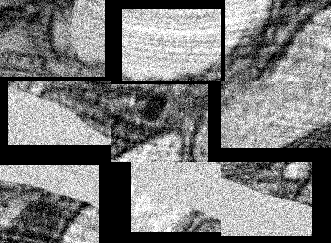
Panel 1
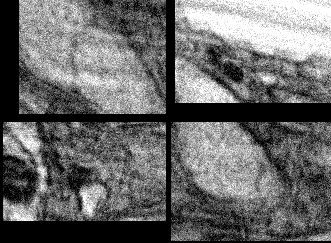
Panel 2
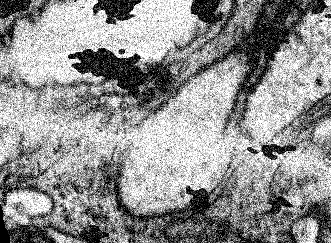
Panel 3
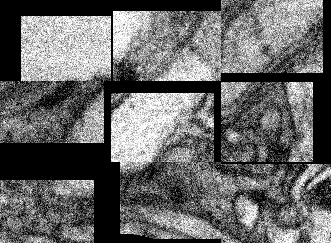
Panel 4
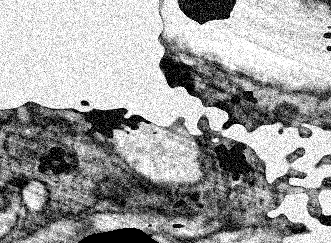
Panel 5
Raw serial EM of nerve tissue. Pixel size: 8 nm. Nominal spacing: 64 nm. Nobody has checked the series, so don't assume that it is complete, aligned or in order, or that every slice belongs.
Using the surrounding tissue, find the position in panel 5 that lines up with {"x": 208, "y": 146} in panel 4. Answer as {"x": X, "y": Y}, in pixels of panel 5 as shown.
{"x": 59, "y": 140}

